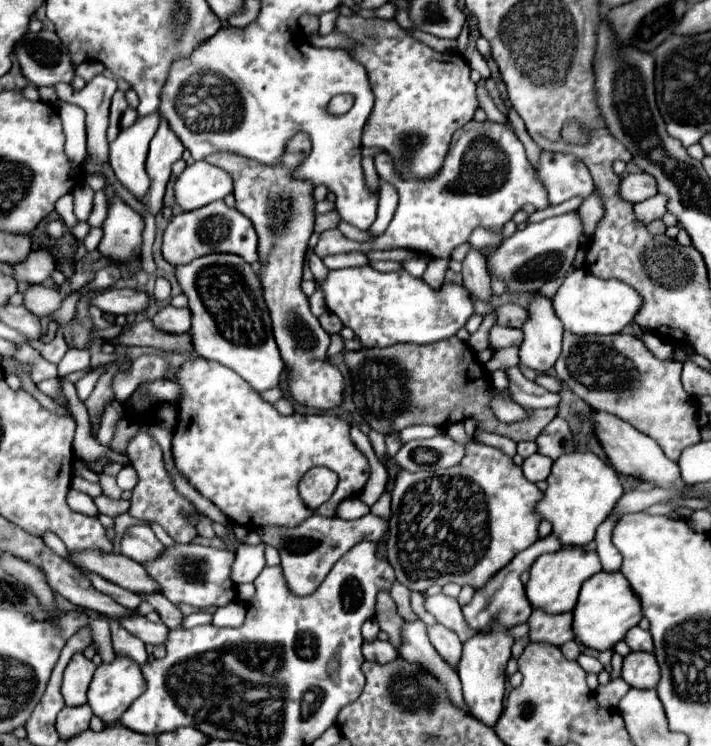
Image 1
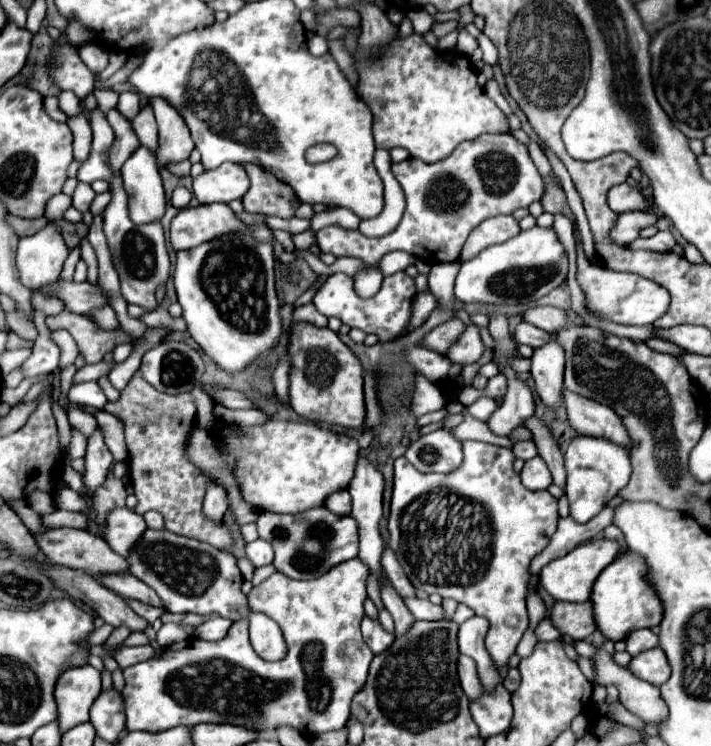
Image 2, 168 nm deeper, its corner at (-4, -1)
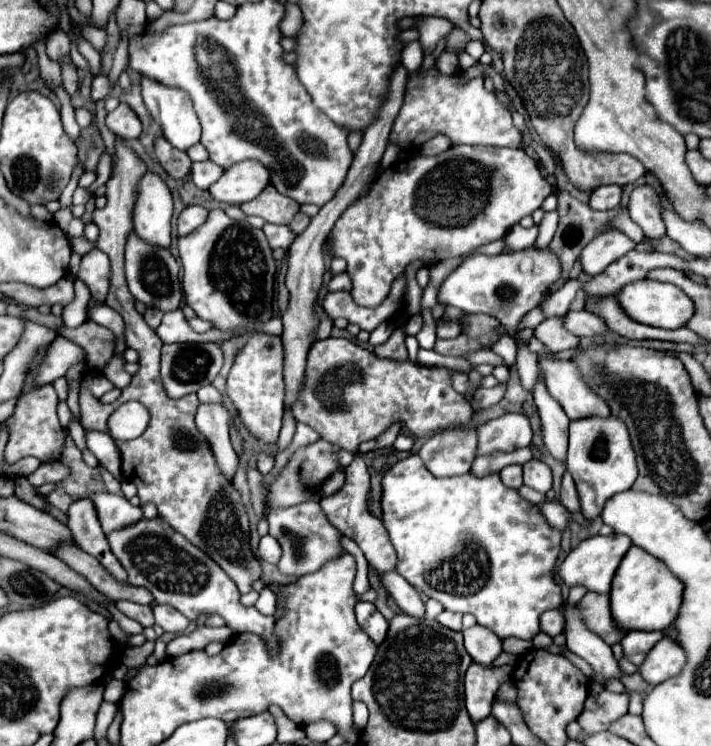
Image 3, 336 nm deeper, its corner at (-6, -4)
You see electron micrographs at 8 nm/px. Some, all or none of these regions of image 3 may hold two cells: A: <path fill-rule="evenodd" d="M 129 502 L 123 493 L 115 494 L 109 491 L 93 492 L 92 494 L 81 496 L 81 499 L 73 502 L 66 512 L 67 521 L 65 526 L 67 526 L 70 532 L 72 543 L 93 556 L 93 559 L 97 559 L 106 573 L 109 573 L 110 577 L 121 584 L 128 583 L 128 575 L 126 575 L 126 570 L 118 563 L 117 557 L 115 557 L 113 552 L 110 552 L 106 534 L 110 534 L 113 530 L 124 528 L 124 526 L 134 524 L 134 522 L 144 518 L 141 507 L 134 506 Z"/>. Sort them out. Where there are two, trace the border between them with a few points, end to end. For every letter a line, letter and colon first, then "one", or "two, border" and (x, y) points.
A: two, border (81, 499), (86, 498), (92, 504), (101, 531), (105, 535)

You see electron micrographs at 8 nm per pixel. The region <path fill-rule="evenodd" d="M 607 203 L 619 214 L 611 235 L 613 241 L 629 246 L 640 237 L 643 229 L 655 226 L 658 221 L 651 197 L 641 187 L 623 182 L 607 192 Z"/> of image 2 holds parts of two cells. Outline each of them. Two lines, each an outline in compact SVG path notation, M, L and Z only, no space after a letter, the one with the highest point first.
M623 182L615 185L607 192L607 203L609 208L617 214L630 211L652 210L653 202L641 187L632 187Z
M655 209L621 213L615 227L611 230L612 239L617 243L629 246L640 237L643 229L655 226L657 221Z

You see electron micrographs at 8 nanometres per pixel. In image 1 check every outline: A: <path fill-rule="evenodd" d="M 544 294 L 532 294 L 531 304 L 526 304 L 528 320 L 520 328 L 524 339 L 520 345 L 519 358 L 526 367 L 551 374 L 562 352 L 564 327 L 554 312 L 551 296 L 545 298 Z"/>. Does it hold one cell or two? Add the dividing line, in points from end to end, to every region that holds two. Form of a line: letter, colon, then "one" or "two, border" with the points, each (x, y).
A: one

